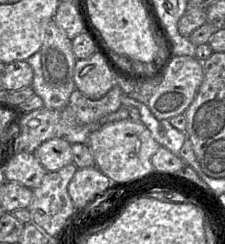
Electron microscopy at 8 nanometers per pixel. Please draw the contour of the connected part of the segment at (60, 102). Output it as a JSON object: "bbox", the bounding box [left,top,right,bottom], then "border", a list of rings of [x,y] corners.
{"bbox":[26,51,76,109],"border":[[[40,51],[30,56],[26,61],[33,69],[32,89],[44,102],[48,109],[63,109],[67,106],[72,92],[76,89],[74,80],[63,87],[50,86],[43,77]]]}

